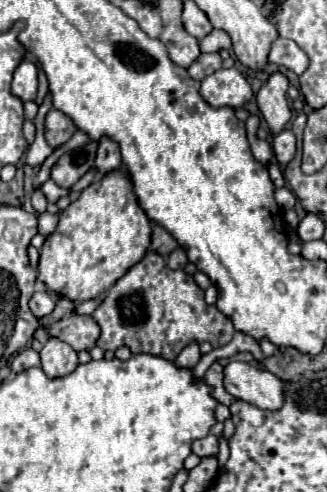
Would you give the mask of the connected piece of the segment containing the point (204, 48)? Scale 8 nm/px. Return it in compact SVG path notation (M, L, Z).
M214 29L212 33L208 33L202 41L200 41L200 51L202 53L212 53L212 51L222 51L222 49L230 49L230 35L226 31Z

